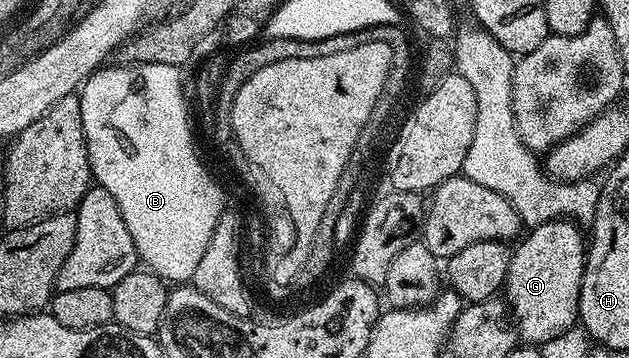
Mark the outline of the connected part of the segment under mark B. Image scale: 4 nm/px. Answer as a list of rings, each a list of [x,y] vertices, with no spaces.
[[[120,64],[116,68],[101,66],[84,81],[79,89],[80,109],[82,110],[82,130],[86,134],[88,143],[88,157],[95,183],[99,187],[107,190],[118,202],[118,210],[122,210],[122,218],[126,218],[126,230],[130,230],[130,238],[134,238],[136,255],[141,261],[144,260],[149,269],[155,272],[161,280],[165,282],[188,282],[191,281],[194,270],[198,270],[198,262],[202,259],[202,254],[206,254],[206,246],[214,234],[214,226],[218,218],[226,210],[224,196],[221,185],[214,179],[213,173],[202,169],[200,164],[195,164],[192,160],[193,147],[186,139],[186,122],[190,119],[189,102],[181,102],[178,99],[178,86],[176,80],[181,69],[175,64]]]

